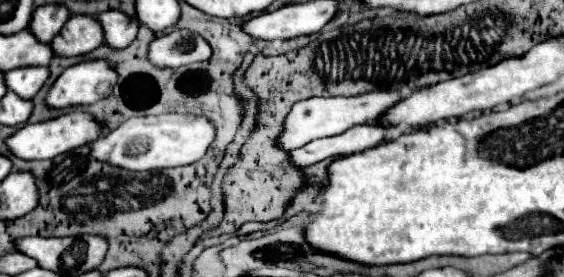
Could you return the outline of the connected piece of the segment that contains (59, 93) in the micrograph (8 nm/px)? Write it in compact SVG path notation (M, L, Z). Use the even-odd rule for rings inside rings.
M105 58L77 62L57 78L47 94L47 104L51 108L93 104L109 96L117 80L117 70Z

